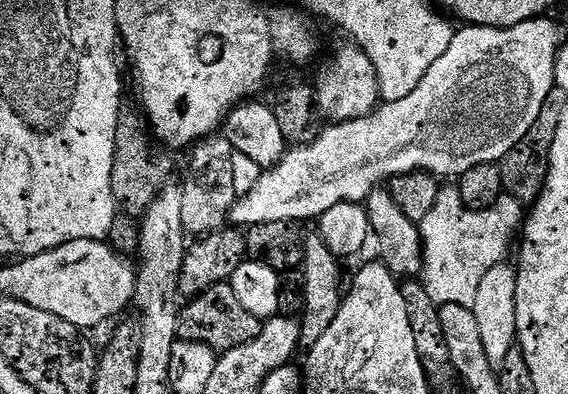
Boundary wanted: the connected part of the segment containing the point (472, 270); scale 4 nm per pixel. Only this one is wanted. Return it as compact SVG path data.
M440 188L431 210L423 221L418 222L419 238L422 241L423 289L437 303L470 306L475 297L475 285L483 270L489 265L500 264L510 249L512 252L511 236L514 233L516 236L524 220L525 209L519 206L517 198L502 193L494 198L496 201L492 205L469 207L458 188Z

